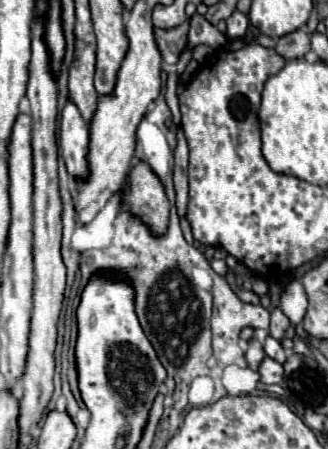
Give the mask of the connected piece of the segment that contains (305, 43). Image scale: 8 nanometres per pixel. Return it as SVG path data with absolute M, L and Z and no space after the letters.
M295 30L279 38L275 50L287 60L295 60L295 58L303 58L309 52L309 44L311 44L309 34L305 30Z

